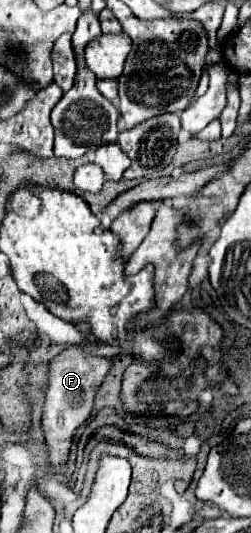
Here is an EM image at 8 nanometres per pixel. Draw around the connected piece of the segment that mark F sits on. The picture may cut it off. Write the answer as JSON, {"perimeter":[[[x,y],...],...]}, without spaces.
{"perimeter":[[[69,345],[63,353],[49,363],[49,385],[47,385],[47,401],[43,407],[43,433],[49,445],[49,463],[55,471],[61,471],[61,463],[67,461],[67,453],[71,447],[71,437],[75,429],[91,415],[93,397],[99,389],[103,377],[107,375],[111,365],[111,357],[99,357],[85,351],[81,345]]]}

